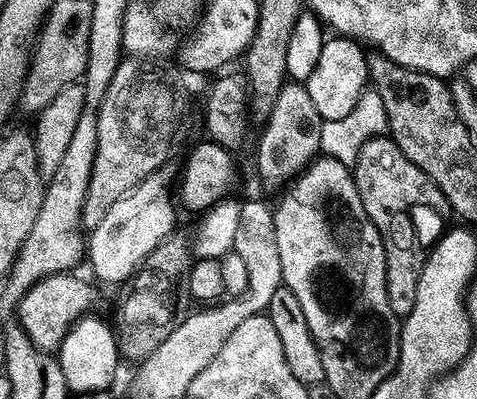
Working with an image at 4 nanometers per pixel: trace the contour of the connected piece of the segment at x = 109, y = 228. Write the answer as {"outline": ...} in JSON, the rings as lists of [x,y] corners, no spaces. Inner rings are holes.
{"outline":[[[163,175],[147,176],[142,183],[136,184],[122,198],[107,205],[100,221],[86,236],[86,264],[100,280],[108,284],[127,281],[144,259],[177,227],[176,212],[168,197],[168,184]]]}

